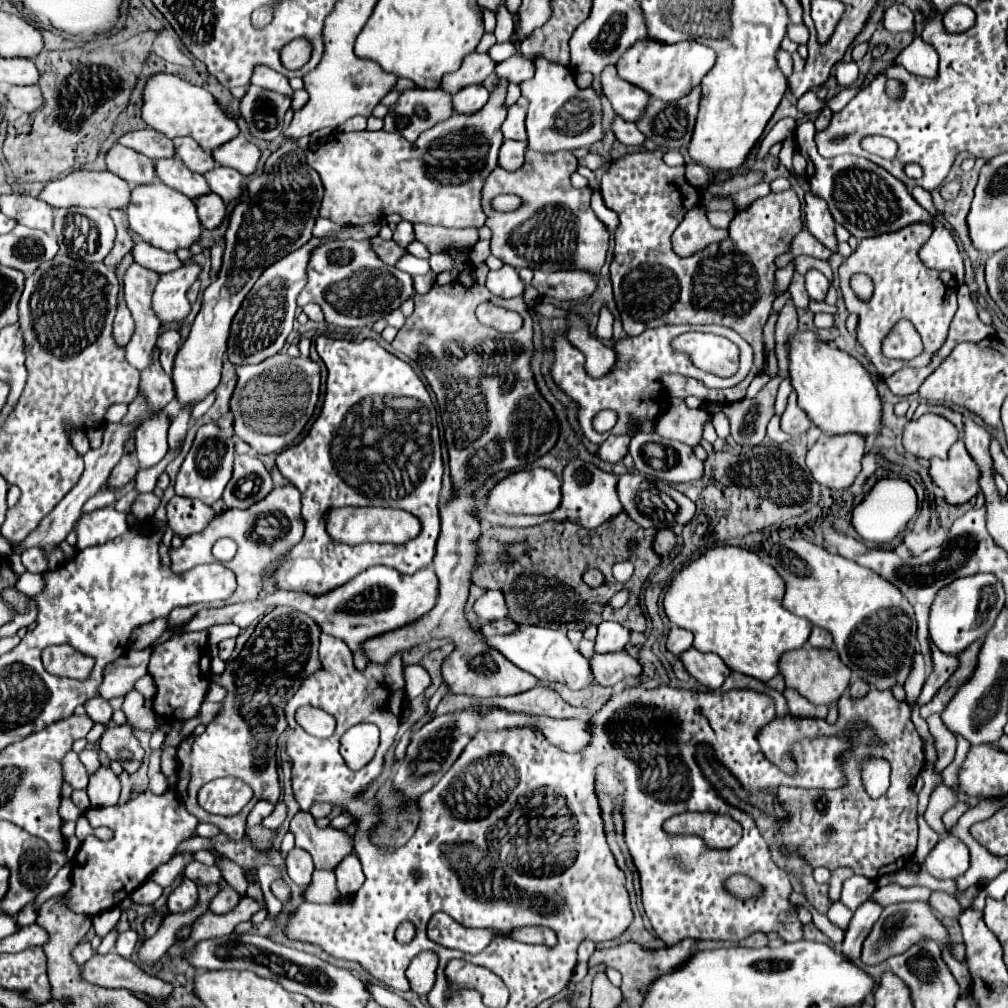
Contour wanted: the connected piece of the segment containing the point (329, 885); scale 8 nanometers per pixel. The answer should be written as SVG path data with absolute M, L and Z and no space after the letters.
M314 871L312 887L306 893L306 899L312 903L331 903L338 899L338 887L334 871Z

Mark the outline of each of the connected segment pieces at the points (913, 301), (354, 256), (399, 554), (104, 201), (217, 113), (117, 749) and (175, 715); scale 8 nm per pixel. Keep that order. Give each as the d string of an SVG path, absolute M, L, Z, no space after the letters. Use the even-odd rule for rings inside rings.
M914 223L894 233L884 233L876 237L862 239L858 249L844 259L840 265L840 289L842 297L846 301L846 307L850 313L858 315L858 343L864 347L870 363L876 367L878 375L882 379L890 377L894 371L902 369L904 365L922 367L930 363L930 357L940 345L946 341L948 325L952 321L952 315L956 313L956 281L946 271L932 271L932 269L920 269L924 263L920 263L918 257L918 245L922 247L932 233L932 227L926 223ZM854 273L866 273L874 281L874 295L868 303L862 303L856 293L850 287L850 277ZM900 319L908 319L914 329L920 333L924 343L924 353L910 359L888 359L882 353L882 341L888 337L888 333L894 329L894 325Z
M346 239L326 241L312 251L308 261L308 281L298 295L298 305L304 307L306 303L318 303L324 311L324 319L338 327L372 327L378 319L398 309L400 303L412 295L412 277L382 263L372 251L368 239Z
M318 335L316 351L328 369L322 411L300 443L290 445L276 457L278 471L302 493L301 514L306 521L306 533L302 541L290 551L290 559L286 559L272 573L272 577L280 589L320 595L338 585L344 585L374 565L392 567L402 575L414 575L418 569L432 563L436 539L440 533L438 497L442 483L442 455L434 403L414 369L406 361L382 349L376 339L350 341ZM376 395L412 397L426 407L426 427L418 427L418 433L404 433L404 451L400 451L396 461L388 461L388 471L384 471L384 463L362 459L362 417L360 413L354 413L354 421L350 417L352 409L356 411L366 397ZM342 505L404 509L422 521L422 533L404 545L360 543L352 547L332 541L326 531L326 517L330 509Z
M74 171L68 177L50 181L40 193L38 199L48 203L50 207L62 209L62 207L106 207L106 209L126 209L130 199L130 185L120 179L118 175L112 175L110 171Z
M154 75L148 79L144 89L142 119L156 131L164 133L168 139L190 135L204 151L212 153L222 143L232 141L240 129L232 117L228 117L216 99L202 87L192 85L176 75Z
M128 723L108 727L100 739L100 749L112 761L118 761L128 775L136 773L144 759L144 749L140 747L140 743L134 737L132 727Z
M190 631L180 637L174 637L152 651L152 659L148 665L150 675L156 681L156 697L154 711L162 715L168 723L186 721L196 717L204 695L210 683L210 653L208 653L208 633L206 631Z

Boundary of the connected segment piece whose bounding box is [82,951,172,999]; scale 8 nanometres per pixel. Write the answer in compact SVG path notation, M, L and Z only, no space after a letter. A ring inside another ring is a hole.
M110 951L108 955L94 955L82 965L82 977L100 987L124 987L150 995L152 999L166 999L172 993L170 983L144 973L138 965L120 957L116 951Z

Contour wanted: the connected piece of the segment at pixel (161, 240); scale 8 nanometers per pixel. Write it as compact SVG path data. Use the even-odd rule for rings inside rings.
M160 181L150 185L136 185L132 189L132 201L126 213L130 229L138 233L146 243L164 251L178 251L180 247L190 247L200 239L202 233L202 223L198 219L194 199L182 195L172 187L166 187Z

